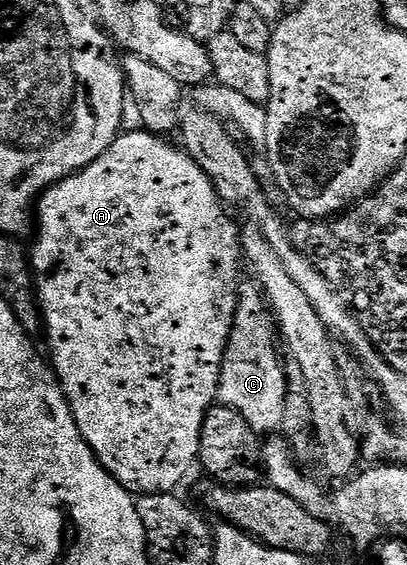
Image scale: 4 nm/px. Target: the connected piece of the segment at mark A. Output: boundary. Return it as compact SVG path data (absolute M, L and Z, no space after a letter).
M127 132L119 133L108 149L96 159L92 164L85 166L83 170L77 174L62 178L55 186L50 186L43 190L36 202L36 214L38 210L38 239L34 242L34 247L29 247L28 257L30 260L30 269L34 275L34 292L38 299L38 308L42 316L42 325L44 327L44 339L50 345L50 358L48 354L48 362L52 367L53 373L56 375L57 381L62 387L62 397L66 403L70 405L70 411L74 417L74 422L78 426L79 432L82 434L82 439L90 446L90 451L97 458L99 464L112 475L115 480L123 486L125 490L129 490L131 495L145 496L147 494L169 494L177 491L178 485L182 482L182 477L190 470L190 465L195 465L198 457L198 436L201 430L201 422L203 415L215 405L216 402L216 387L219 382L219 370L222 367L223 356L226 351L228 335L226 336L226 326L222 323L222 289L226 286L226 269L233 264L234 261L239 261L240 250L236 243L240 238L239 227L234 227L230 223L228 215L222 211L224 207L223 199L216 191L215 186L210 181L209 177L203 173L197 164L179 148L177 145L169 146L165 142L165 137L159 136L157 133L139 132L140 134L126 134Z

